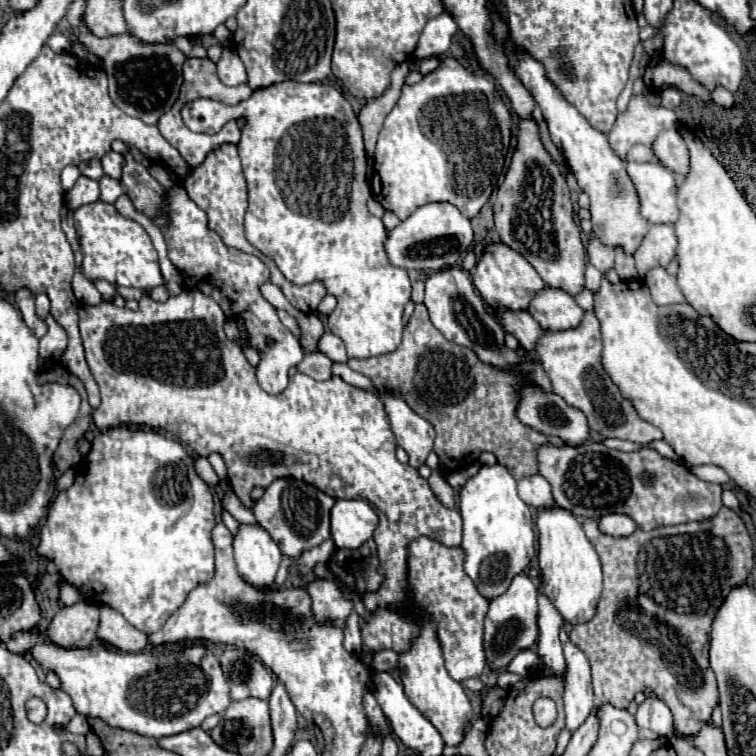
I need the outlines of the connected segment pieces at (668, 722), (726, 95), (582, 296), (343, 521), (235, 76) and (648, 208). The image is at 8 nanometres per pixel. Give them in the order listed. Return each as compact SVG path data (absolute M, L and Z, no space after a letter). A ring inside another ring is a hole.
M646 697L642 705L638 705L636 713L636 723L640 729L650 729L658 737L680 737L686 739L682 733L676 731L674 727L674 717L664 701L658 697Z
M716 87L716 91L712 93L712 99L714 99L714 103L716 103L716 105L726 107L726 109L730 109L730 107L734 105L732 93L730 93L730 91L726 91L726 89L722 89L722 87Z
M584 289L582 293L578 293L574 299L576 299L576 303L578 303L584 311L594 311L594 295L592 295L588 289Z
M338 499L330 511L330 533L340 549L358 549L378 525L378 515L364 499Z
M224 49L218 65L218 77L224 85L240 85L246 83L246 69L236 51Z
M658 161L628 163L628 175L640 197L640 213L648 223L676 223L676 181L670 169Z

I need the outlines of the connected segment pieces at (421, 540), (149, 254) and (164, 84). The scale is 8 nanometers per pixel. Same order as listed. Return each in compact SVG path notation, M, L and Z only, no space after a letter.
M418 537L410 543L408 581L418 607L422 607L438 623L438 639L446 659L446 669L454 681L480 677L486 669L484 653L484 617L488 601L476 591L474 583L462 569L464 553L460 547L444 547L430 537Z
M104 201L82 205L80 209L74 211L72 217L74 217L74 227L78 231L80 249L84 255L82 269L90 281L106 279L108 283L138 287L146 291L166 285L166 279L160 271L158 253L152 245L150 235L142 225L130 219L116 219L114 205L108 205Z
M128 33L104 37L104 71L110 81L110 97L114 105L118 105L124 113L138 117L146 125L156 125L158 119L168 113L168 109L172 109L184 81L184 61L186 57L174 43L146 45L138 43Z

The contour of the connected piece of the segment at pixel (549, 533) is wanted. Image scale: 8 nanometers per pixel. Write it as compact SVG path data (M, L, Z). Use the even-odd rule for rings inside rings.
M562 507L538 509L538 561L542 571L542 583L546 595L556 603L564 621L576 625L592 619L600 591L602 591L602 569L594 545L588 541L578 517Z

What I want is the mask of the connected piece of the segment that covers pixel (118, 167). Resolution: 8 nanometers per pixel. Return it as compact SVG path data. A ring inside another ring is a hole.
M110 151L102 157L102 167L104 167L104 173L114 177L114 179L120 179L120 173L122 173L122 165L124 165L124 155L122 153L116 153L116 151Z

